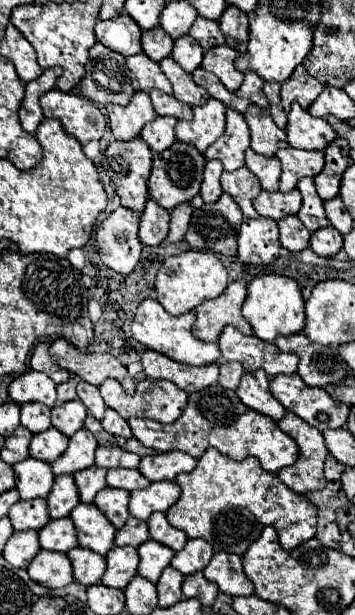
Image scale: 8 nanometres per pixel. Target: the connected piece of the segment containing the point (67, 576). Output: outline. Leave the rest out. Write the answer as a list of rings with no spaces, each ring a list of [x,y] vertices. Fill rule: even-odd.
[[[39,550],[27,568],[31,580],[45,588],[63,588],[73,582],[71,562],[63,552]]]

